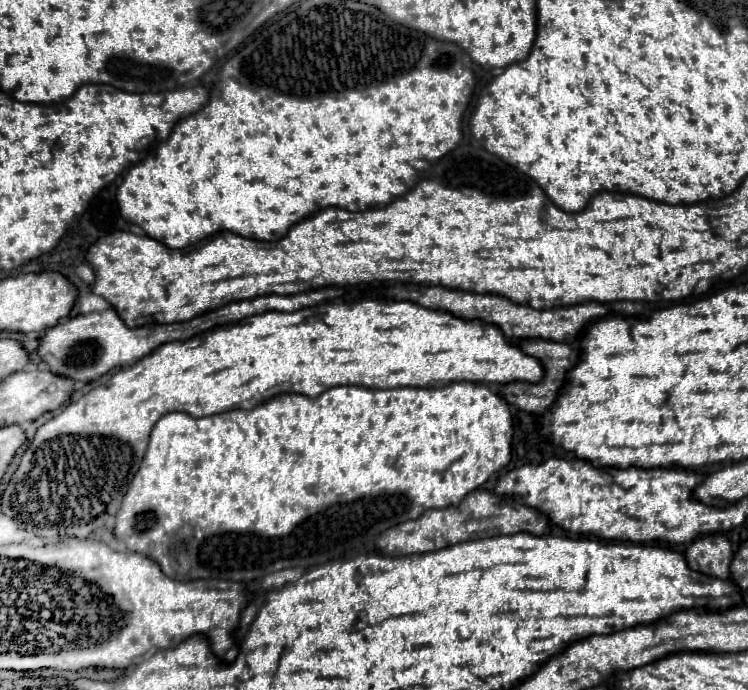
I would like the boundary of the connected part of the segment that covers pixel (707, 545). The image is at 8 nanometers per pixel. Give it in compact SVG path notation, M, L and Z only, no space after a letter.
M704 535L690 543L686 549L686 561L690 569L698 569L704 575L730 579L732 547L724 535Z

